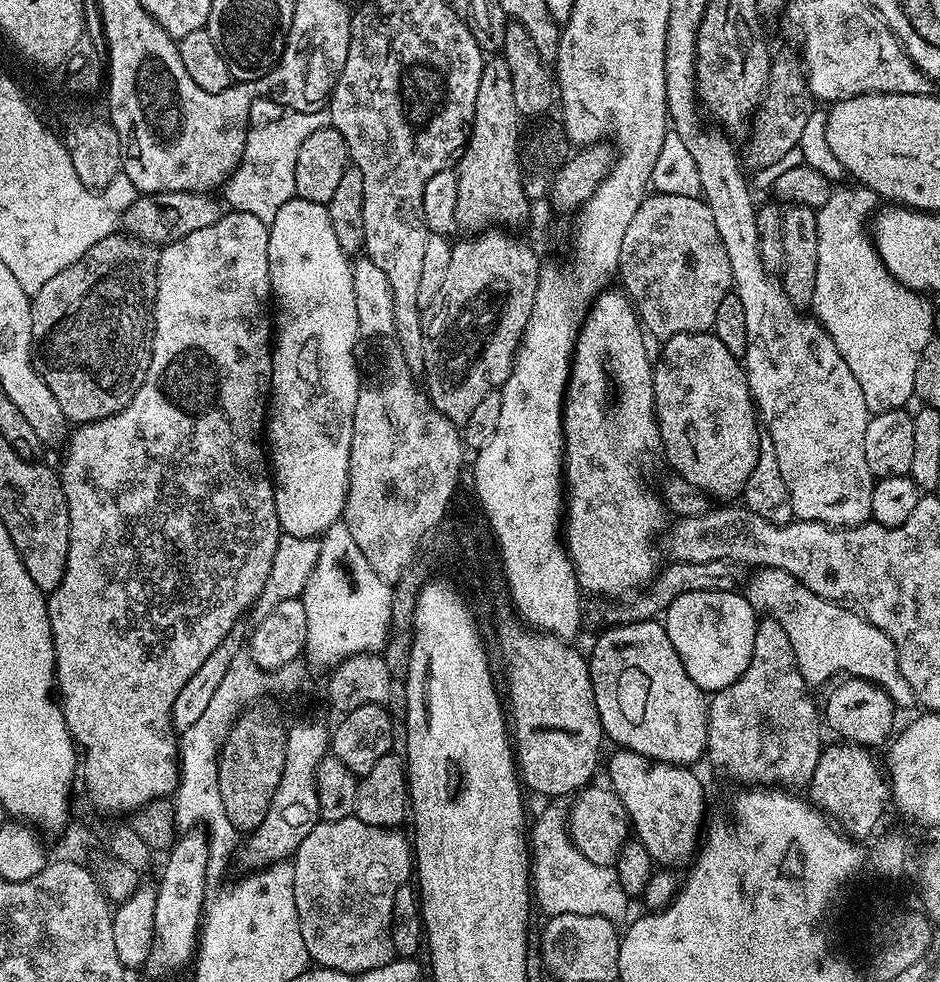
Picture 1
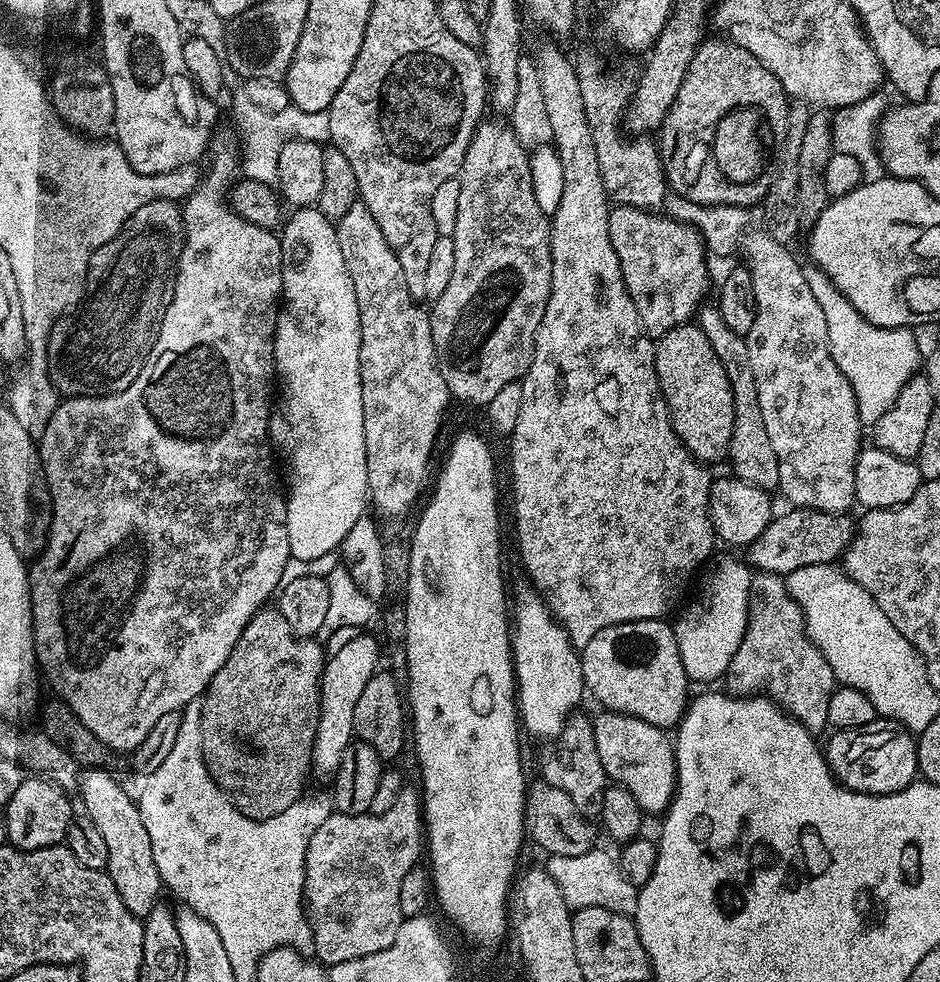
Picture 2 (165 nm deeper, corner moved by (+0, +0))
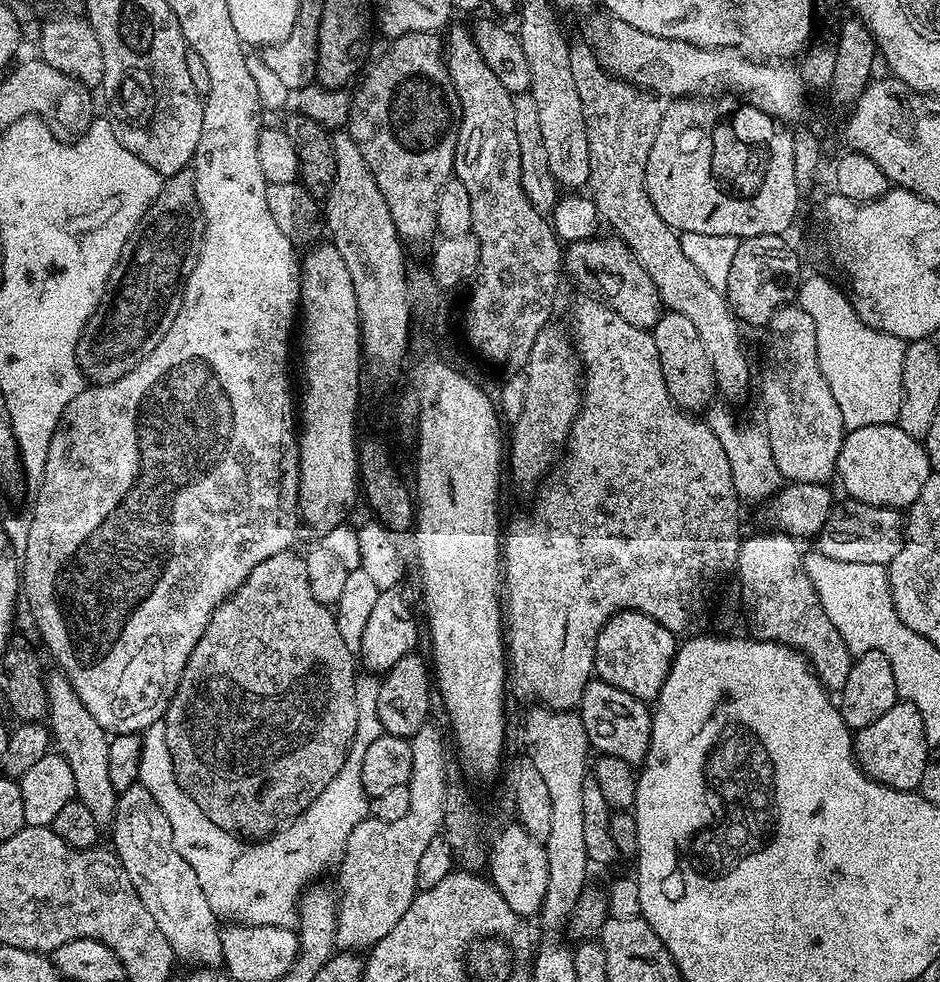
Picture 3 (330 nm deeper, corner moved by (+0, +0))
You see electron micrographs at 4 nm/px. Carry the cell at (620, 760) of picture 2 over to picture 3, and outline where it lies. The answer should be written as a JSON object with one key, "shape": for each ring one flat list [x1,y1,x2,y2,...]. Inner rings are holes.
{"shape":[[593,678,582,694,578,715,589,745,599,755,622,758,622,762,630,762,633,766,643,765,652,733,652,714,645,701,626,694,626,690,618,690,618,686,610,686,605,680]]}

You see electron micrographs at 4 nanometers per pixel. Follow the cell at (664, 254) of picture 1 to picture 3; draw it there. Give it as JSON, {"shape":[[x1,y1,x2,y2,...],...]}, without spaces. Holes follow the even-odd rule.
{"shape":[[589,238,587,240,573,240,563,249,562,252,562,268,568,276,580,288,585,288,585,293,592,294,596,288,596,276,604,276,604,292,608,307,612,308,618,314,622,314,622,318,626,318,626,322,630,322,630,326,638,326,639,328,652,329,659,322,662,315,662,305,660,303,660,295,647,269,640,264,635,253,628,248,628,243,619,238,611,238,612,240,600,240,601,238]]}

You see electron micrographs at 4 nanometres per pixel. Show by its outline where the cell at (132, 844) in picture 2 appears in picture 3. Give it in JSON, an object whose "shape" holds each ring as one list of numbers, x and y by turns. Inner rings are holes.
{"shape":[[59,670,49,671,44,677,44,685,48,695,46,723,50,729,50,740,54,745,55,751,62,758,66,758,66,766,70,766,70,771,74,773,75,799,80,800,82,806,86,806,86,810,90,810,90,814,94,814,94,818,99,824,102,826,107,825,111,821,113,814,116,813,116,797,118,795,114,785,110,782,109,733,105,732,102,726,98,726,97,720,90,715,90,710,86,710,82,698,78,698,78,694,74,694,74,686,70,686,70,682,63,672]]}

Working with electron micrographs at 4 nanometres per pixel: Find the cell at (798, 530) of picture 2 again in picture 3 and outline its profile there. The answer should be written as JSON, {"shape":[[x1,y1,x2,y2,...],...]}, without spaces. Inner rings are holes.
{"shape":[[851,498,845,501,845,504,837,503,830,518,826,518,826,526,822,526,818,537,818,550,838,562,888,565,904,545,905,513,899,508,870,506]]}

